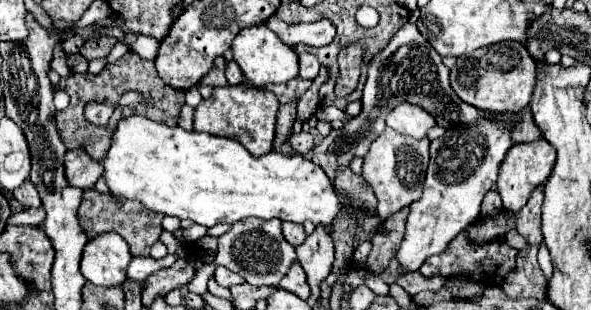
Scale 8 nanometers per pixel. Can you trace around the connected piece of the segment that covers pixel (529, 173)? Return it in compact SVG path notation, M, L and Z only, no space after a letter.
M544 138L528 142L528 144L514 144L514 148L510 148L510 156L502 160L502 168L500 168L498 182L496 182L496 190L502 196L502 206L510 212L518 212L530 198L532 190L538 184L544 184L548 180L554 168L554 160L556 160L556 150Z

